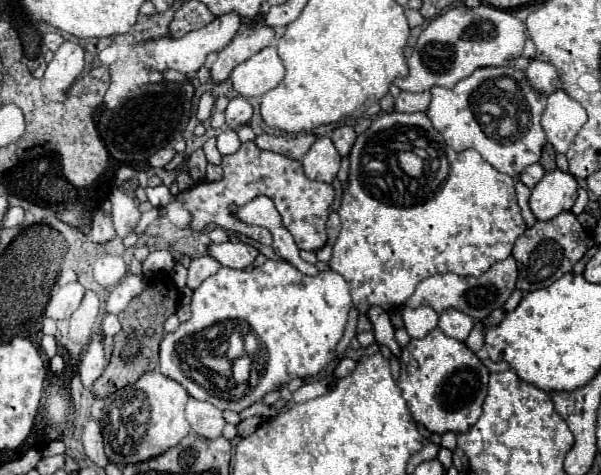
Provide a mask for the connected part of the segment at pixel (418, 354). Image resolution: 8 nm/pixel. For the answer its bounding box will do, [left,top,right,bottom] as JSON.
[398,328,488,434]

